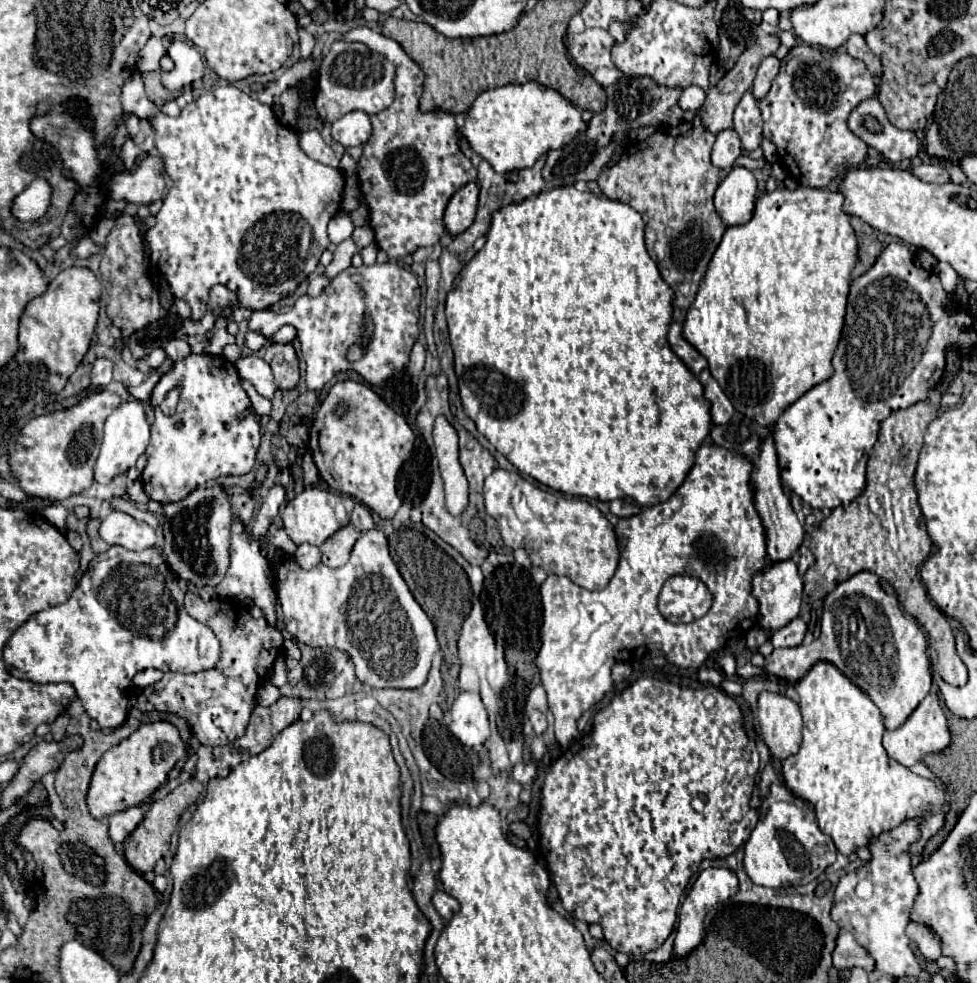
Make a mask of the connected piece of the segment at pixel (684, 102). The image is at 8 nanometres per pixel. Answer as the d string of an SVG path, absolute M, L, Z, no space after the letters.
M687 87L685 91L683 91L683 97L679 99L679 105L681 105L681 109L683 111L691 111L691 113L695 113L697 109L701 109L701 105L703 105L703 101L705 101L705 91L701 89L701 87Z

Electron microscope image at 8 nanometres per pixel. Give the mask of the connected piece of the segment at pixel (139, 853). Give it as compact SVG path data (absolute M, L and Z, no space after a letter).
M187 779L187 781L183 781L175 791L171 791L167 797L163 797L163 799L159 799L159 801L155 801L155 803L151 805L151 809L149 809L147 815L145 815L145 819L139 823L139 827L137 827L137 829L129 835L129 839L123 843L123 845L125 845L125 859L127 859L127 863L129 863L135 871L139 871L139 873L151 871L151 869L155 867L155 863L169 851L169 839L171 839L173 829L175 829L177 823L179 823L179 817L183 815L183 811L185 811L189 805L193 805L193 803L199 799L201 791L203 791L203 785L201 785L199 781Z

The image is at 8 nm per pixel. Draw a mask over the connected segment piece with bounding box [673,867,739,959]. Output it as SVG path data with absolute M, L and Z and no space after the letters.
M709 867L705 871L701 871L701 875L697 877L697 881L693 883L691 891L687 893L681 909L679 909L679 927L675 931L675 941L673 941L673 957L677 959L683 959L687 957L695 947L701 945L703 941L703 921L705 921L705 915L707 911L723 901L723 899L729 899L731 895L735 895L739 889L739 881L737 881L737 875L727 871L727 869L715 869L715 867Z

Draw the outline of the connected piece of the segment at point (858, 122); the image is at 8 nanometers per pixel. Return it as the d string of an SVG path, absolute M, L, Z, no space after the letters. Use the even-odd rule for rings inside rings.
M871 97L867 101L863 101L849 117L849 127L853 133L857 133L867 145L875 147L885 159L899 163L903 159L911 159L917 157L919 153L919 139L913 131L901 131L895 129L887 119L885 119L885 111L881 107L881 103L877 101L877 97ZM865 115L875 117L881 123L881 131L873 133L865 127Z

